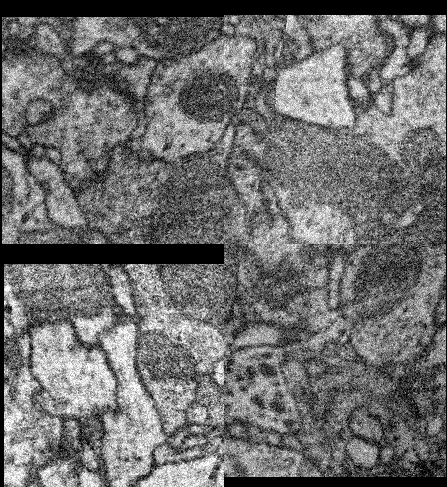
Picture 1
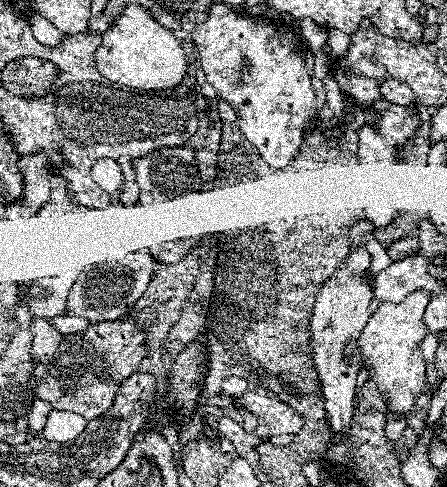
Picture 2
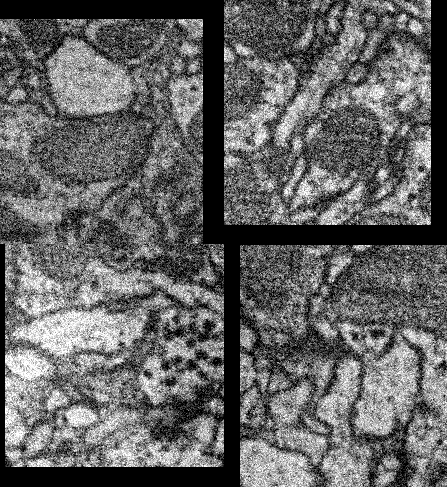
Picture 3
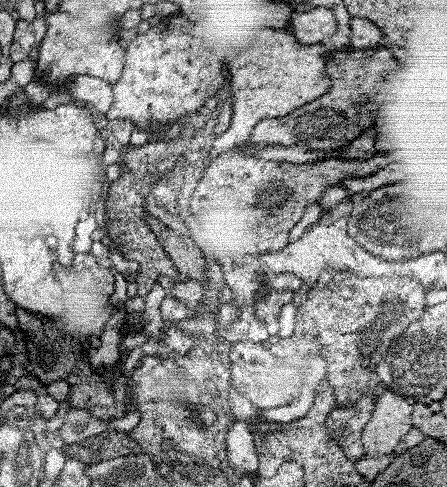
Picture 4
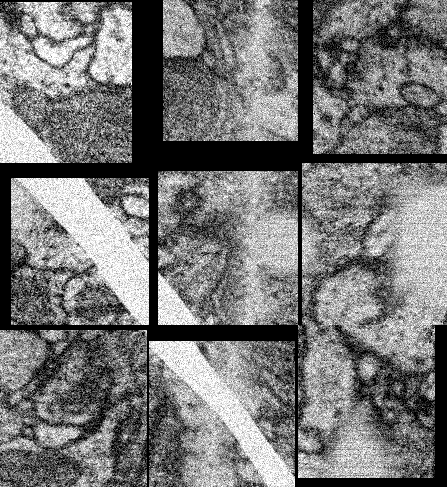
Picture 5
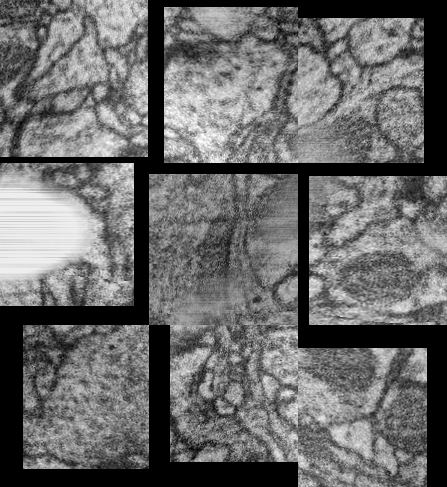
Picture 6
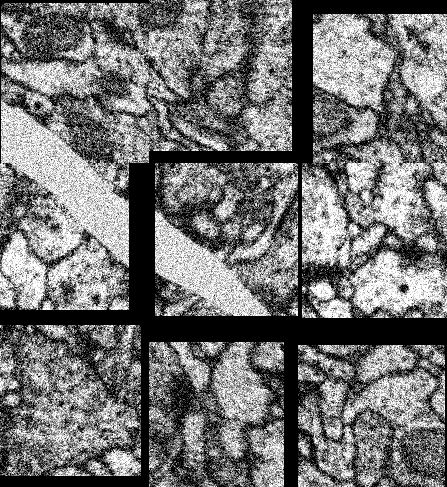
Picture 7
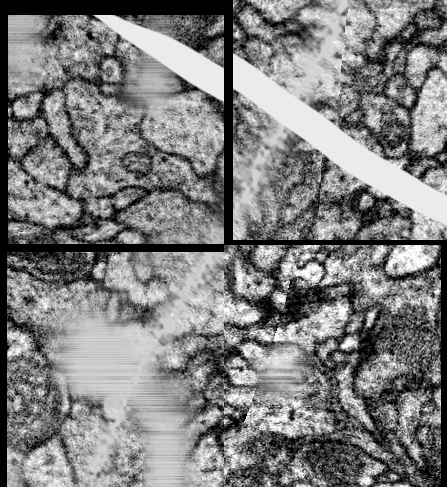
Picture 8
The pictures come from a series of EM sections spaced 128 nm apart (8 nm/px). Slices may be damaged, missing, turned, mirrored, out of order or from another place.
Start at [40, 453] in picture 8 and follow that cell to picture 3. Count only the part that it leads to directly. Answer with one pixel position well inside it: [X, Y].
[79, 415]

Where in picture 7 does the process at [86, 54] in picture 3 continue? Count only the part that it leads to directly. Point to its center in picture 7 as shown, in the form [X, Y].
[340, 56]

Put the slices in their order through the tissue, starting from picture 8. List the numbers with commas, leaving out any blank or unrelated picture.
8, 4, 7, 6, 2, 5, 1, 3

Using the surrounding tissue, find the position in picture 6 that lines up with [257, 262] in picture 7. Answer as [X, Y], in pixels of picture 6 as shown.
[213, 426]

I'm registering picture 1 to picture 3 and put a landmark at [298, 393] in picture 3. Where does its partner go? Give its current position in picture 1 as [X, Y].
[174, 402]

